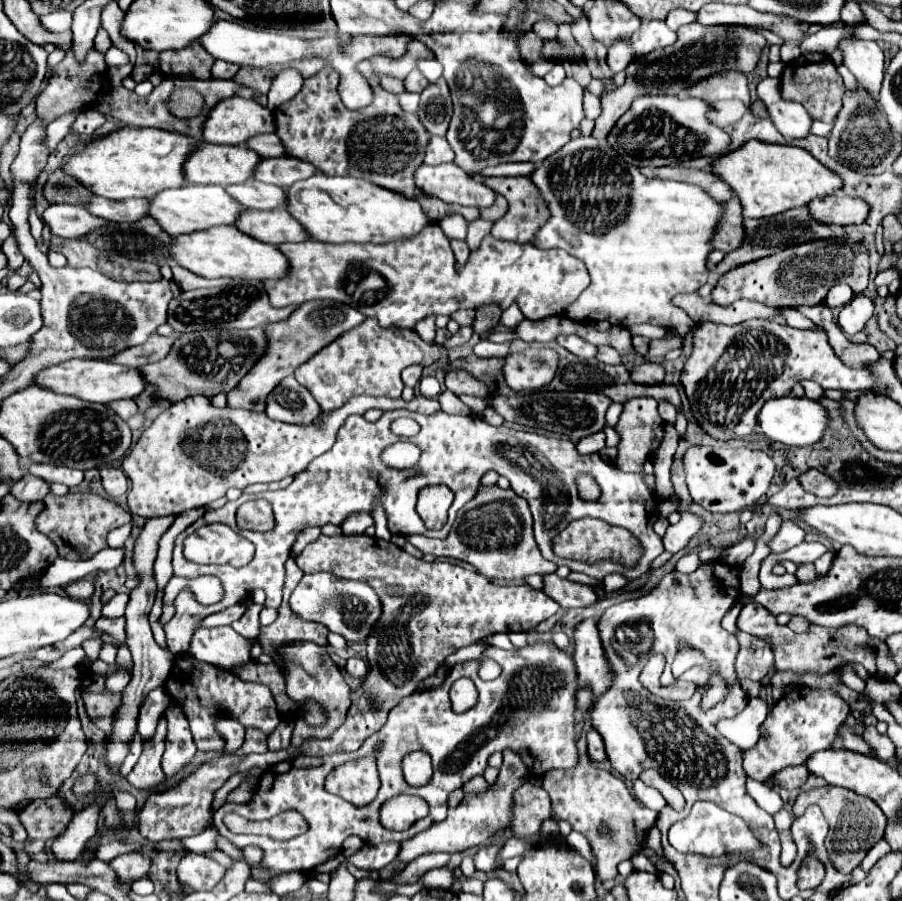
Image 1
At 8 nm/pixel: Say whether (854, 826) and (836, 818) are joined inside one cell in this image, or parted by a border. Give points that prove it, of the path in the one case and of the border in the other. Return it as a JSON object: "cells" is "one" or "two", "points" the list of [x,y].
{"cells":"one","points":[[847,819]]}

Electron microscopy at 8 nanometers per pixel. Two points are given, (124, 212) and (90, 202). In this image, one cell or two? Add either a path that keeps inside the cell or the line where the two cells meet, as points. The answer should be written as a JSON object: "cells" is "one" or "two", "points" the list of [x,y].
{"cells":"one","points":[[107,210]]}

